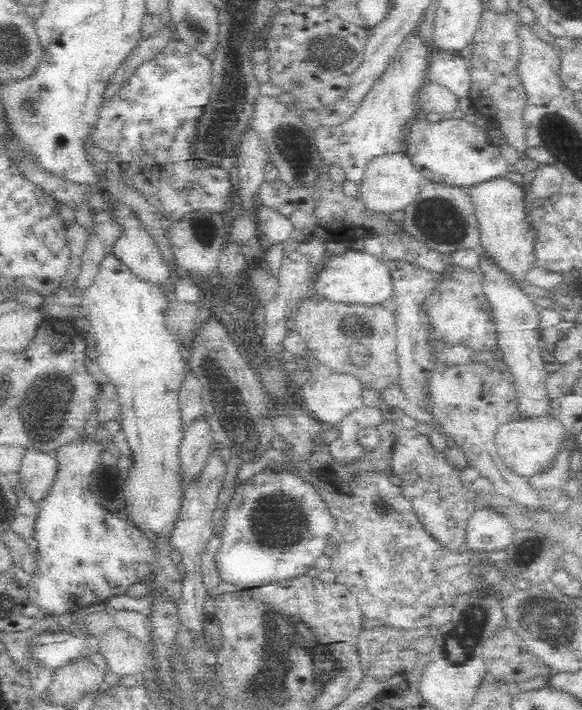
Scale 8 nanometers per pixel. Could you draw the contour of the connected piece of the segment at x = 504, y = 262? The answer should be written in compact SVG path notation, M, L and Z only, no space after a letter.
M497 178L473 186L468 193L479 222L479 250L483 258L492 261L496 269L500 269L508 279L524 285L533 274L532 270L538 268L535 237L528 217L529 194L525 183L518 183L510 178Z

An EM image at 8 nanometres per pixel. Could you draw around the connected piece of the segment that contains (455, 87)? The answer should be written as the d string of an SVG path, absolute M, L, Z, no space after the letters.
M432 51L427 79L446 87L459 99L468 98L471 91L471 74L466 54L448 56Z

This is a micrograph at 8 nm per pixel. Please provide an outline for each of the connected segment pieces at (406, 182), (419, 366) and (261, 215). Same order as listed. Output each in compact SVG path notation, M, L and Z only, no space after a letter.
M403 152L374 156L374 158L368 160L368 164L362 172L362 180L357 183L357 186L359 186L358 198L372 213L383 213L389 217L399 217L406 206L417 199L421 179L416 167Z
M402 261L384 262L392 280L391 306L395 313L397 325L399 377L398 388L404 393L404 399L411 405L416 405L426 411L432 406L428 401L429 384L435 372L433 354L428 354L426 348L426 332L428 332L428 319L424 313L424 302L427 296L434 290L438 280L438 274L422 270L412 264Z
M261 204L256 210L259 231L259 245L275 244L282 241L287 243L297 239L293 224L273 206Z

